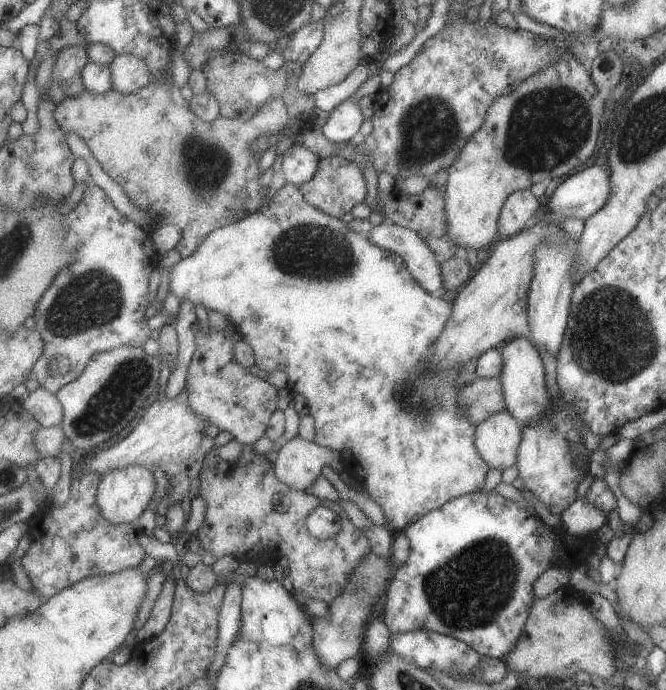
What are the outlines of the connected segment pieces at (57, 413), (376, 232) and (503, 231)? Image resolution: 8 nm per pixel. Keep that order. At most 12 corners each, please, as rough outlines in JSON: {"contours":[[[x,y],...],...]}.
{"contours":[[[40,386],[22,405],[43,427],[59,427],[65,410],[56,394]],[[385,221],[364,237],[398,254],[425,292],[442,293],[439,259],[414,230]],[[529,189],[503,202],[497,232],[505,239],[523,230],[543,201]]]}

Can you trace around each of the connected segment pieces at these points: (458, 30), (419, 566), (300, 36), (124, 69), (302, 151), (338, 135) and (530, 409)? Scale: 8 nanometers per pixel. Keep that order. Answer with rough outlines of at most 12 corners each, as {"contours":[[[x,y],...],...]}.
{"contours":[[[447,13],[374,95],[374,177],[433,179],[569,45]],[[495,492],[405,530],[382,621],[513,650],[549,568],[595,535]],[[325,21],[306,24],[275,49],[302,65],[323,44]],[[117,55],[113,90],[137,92],[151,82],[147,60]],[[303,144],[283,154],[287,182],[301,186],[315,178],[319,154]],[[354,95],[322,129],[333,142],[359,137],[364,120]],[[525,337],[499,346],[505,410],[523,426],[551,412],[539,353]]]}

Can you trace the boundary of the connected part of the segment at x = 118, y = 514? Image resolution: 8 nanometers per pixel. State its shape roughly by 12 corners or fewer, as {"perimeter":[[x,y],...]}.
{"perimeter":[[146,466],[111,470],[98,485],[99,510],[131,524],[155,498]]}

